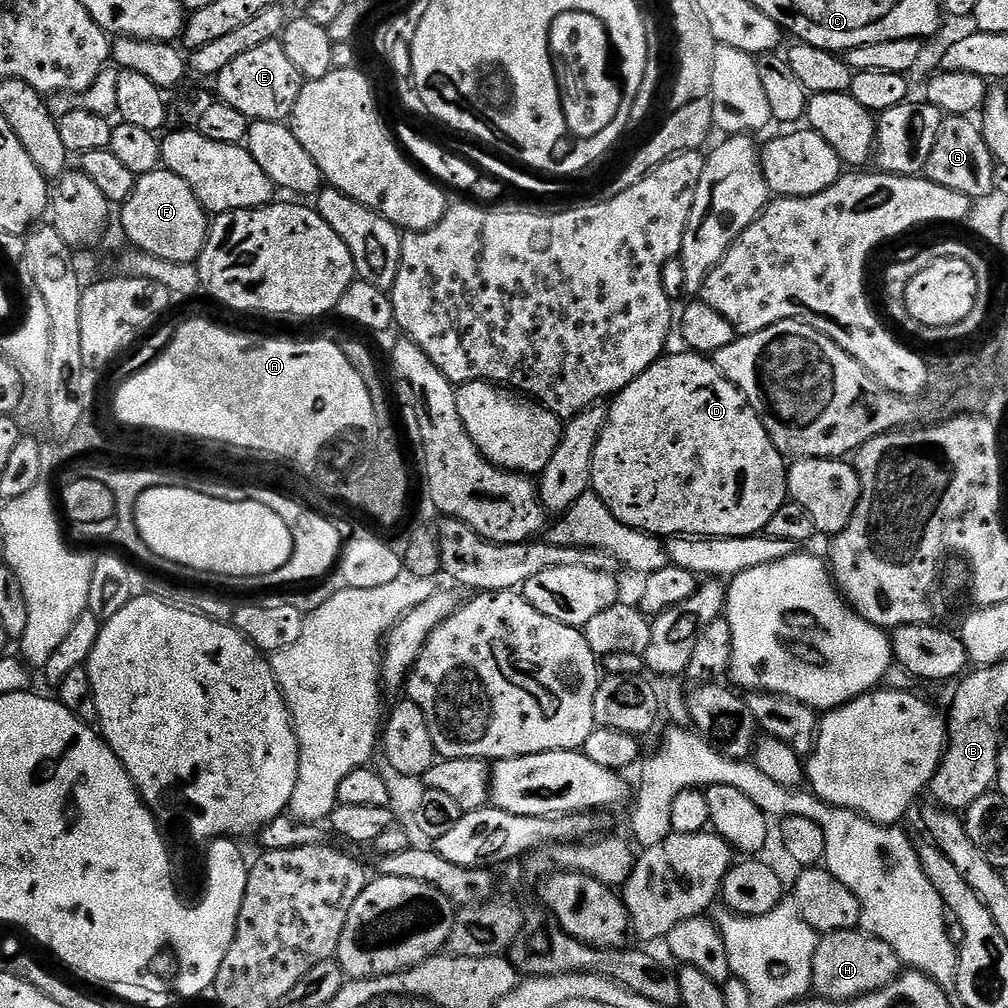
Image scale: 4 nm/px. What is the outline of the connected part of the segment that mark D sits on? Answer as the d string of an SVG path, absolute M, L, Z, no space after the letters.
M679 350L671 356L665 354L647 368L630 386L616 393L608 408L608 421L598 438L598 446L594 450L594 462L592 463L591 491L597 492L606 502L606 506L626 526L637 528L639 532L650 532L661 538L674 536L755 536L767 529L770 518L778 511L788 494L788 470L786 458L774 446L766 426L762 426L760 415L748 405L748 399L741 394L722 374L722 370L716 365L715 359L699 352Z

